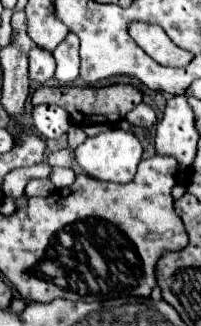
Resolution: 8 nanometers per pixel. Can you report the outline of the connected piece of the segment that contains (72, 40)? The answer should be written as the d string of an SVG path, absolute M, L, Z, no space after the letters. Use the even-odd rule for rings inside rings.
M68 32L68 36L56 46L52 52L56 58L56 80L60 84L70 84L80 74L80 56L78 56L80 40L76 34Z

